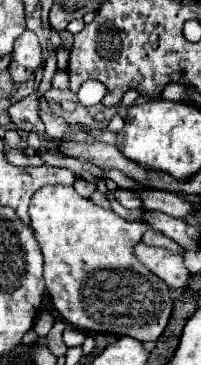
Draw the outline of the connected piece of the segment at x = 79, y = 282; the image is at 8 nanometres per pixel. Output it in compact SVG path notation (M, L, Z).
M71 186L41 188L31 200L29 214L31 226L35 228L35 238L45 258L47 290L55 308L69 324L89 332L131 336L141 342L155 342L161 336L173 308L173 300L169 296L171 288L149 268L145 268L133 254L133 248L141 242L145 231L151 229L147 223L127 222L113 210L99 208L91 200L79 196Z

